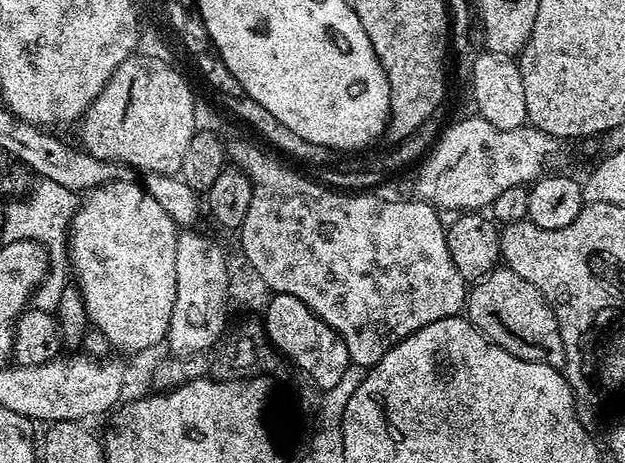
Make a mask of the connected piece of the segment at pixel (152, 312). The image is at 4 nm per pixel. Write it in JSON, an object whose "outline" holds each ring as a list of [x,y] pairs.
{"outline":[[[135,180],[111,181],[100,185],[77,204],[76,214],[68,227],[71,276],[84,300],[89,322],[102,331],[106,339],[110,339],[113,350],[121,349],[119,352],[124,355],[140,355],[143,349],[152,349],[167,338],[176,290],[174,251],[177,232],[178,227],[170,215],[162,211],[158,199],[150,196],[143,184]]]}

